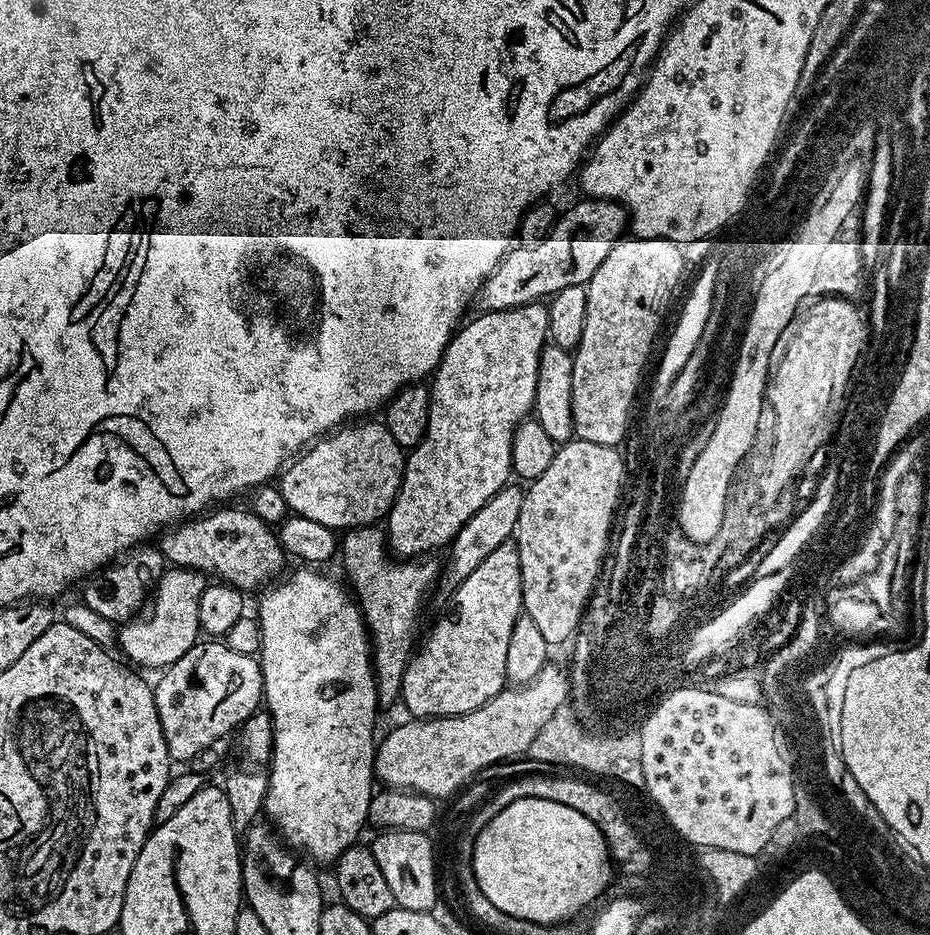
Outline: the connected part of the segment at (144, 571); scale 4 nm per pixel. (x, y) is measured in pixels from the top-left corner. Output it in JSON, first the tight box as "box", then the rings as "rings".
{"box":[82,546,166,622],"rings":[[[148,546],[133,547],[127,554],[121,555],[115,562],[101,568],[99,572],[83,581],[82,602],[90,606],[94,614],[102,614],[104,620],[125,622],[131,620],[145,607],[153,591],[154,582],[158,581],[166,571],[166,561],[159,547],[144,547]]]}

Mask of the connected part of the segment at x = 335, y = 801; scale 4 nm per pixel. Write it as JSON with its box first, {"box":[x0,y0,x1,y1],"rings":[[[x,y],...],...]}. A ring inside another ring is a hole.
{"box":[258,566,378,862],"rings":[[[300,566],[297,572],[290,572],[279,582],[273,583],[263,593],[265,596],[260,600],[260,612],[258,611],[260,633],[262,634],[262,642],[258,653],[262,678],[264,679],[262,700],[266,705],[268,715],[272,718],[272,759],[270,767],[267,769],[268,793],[264,798],[262,812],[293,849],[299,850],[305,857],[313,856],[313,858],[308,857],[313,861],[329,860],[329,862],[335,862],[339,860],[341,854],[347,848],[351,848],[353,844],[361,839],[360,831],[366,828],[368,824],[368,807],[372,801],[374,791],[374,769],[376,766],[376,745],[378,743],[378,736],[372,733],[376,728],[376,712],[378,713],[374,648],[370,643],[370,633],[367,624],[364,623],[364,613],[361,605],[353,599],[347,587],[344,589],[338,581],[323,576],[320,573],[323,571],[312,566]]]}

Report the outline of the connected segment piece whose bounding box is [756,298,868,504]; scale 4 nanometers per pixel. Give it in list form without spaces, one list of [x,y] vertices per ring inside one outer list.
[[[820,298],[815,303],[808,313],[803,313],[804,321],[802,316],[795,325],[796,333],[788,345],[783,345],[784,357],[781,360],[779,357],[770,376],[766,404],[770,416],[772,412],[776,441],[772,444],[768,469],[756,484],[756,500],[760,504],[784,504],[795,498],[796,475],[813,463],[814,450],[828,435],[828,408],[836,404],[836,396],[844,388],[844,376],[852,368],[852,356],[860,348],[860,336],[868,329],[860,328],[861,316],[856,316],[856,305],[851,299]]]

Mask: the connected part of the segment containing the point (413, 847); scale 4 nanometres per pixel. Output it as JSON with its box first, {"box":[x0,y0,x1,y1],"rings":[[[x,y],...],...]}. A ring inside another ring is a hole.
{"box":[370,830,436,912],"rings":[[[384,830],[379,833],[370,847],[374,854],[374,862],[378,862],[386,882],[390,885],[390,894],[394,894],[397,905],[404,911],[418,910],[427,912],[435,909],[436,904],[436,856],[432,853],[432,840],[428,832],[411,832],[410,830]]]}

